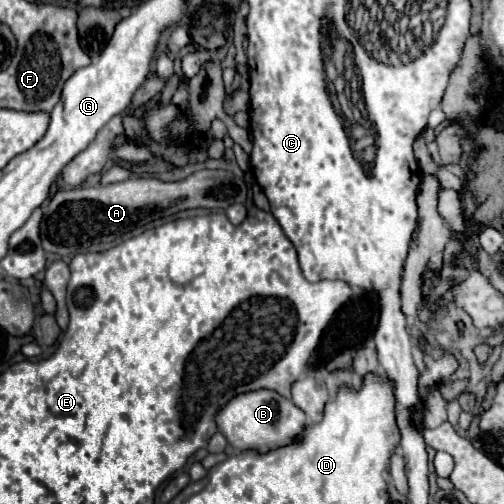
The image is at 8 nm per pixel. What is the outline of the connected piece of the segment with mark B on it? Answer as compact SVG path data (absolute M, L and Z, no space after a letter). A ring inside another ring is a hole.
M260 390L260 392L246 392L244 396L234 396L220 412L216 412L216 424L218 430L226 436L230 446L236 450L272 450L284 444L290 444L296 440L302 432L302 428L308 424L306 414L288 398L280 396L272 390Z

